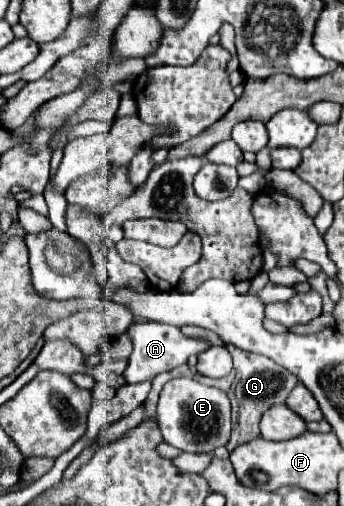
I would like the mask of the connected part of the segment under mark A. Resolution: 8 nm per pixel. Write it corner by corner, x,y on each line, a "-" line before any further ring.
144,321
144,323
136,323
136,325
132,323
126,333
134,343
134,351
132,351
128,367
124,371
126,383
140,383
140,381
152,379
162,371
170,371
170,369
186,363
190,355
200,355
206,347
210,347
210,343
204,339
186,337
178,327
156,323
156,321

